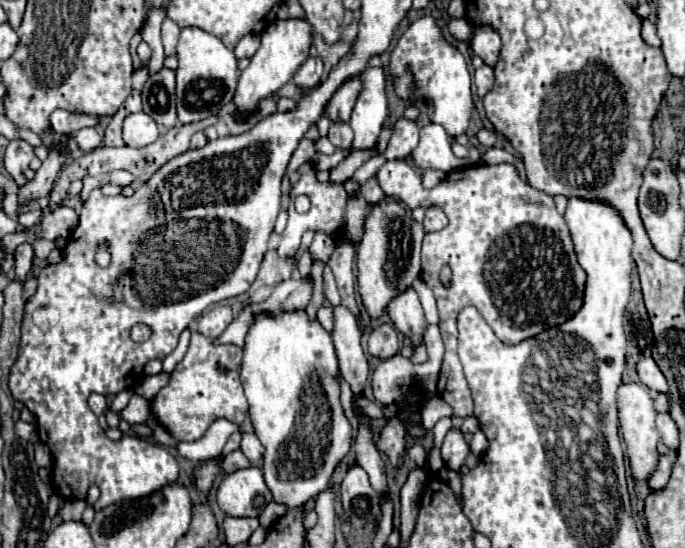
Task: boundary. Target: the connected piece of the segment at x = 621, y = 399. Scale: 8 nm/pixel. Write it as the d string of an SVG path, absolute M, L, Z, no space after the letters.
M620 384L618 388L618 418L620 418L620 428L622 428L622 436L624 436L624 444L626 444L626 452L630 458L630 466L632 466L632 474L634 478L642 478L646 480L656 462L658 462L658 452L656 452L656 444L660 440L656 428L654 428L654 418L656 412L652 408L652 398L648 394L648 388L644 384Z

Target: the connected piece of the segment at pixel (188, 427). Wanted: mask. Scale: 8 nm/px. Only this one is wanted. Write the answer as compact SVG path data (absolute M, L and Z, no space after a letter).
M192 332L190 348L184 360L174 368L170 384L164 386L150 404L152 416L176 440L184 442L200 440L208 426L218 418L242 424L248 414L248 402L240 384L240 362L242 350L238 346L216 346L210 338Z

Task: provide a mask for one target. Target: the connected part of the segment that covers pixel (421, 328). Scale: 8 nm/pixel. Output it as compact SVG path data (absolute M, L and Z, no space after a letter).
M406 288L406 292L402 292L394 300L390 300L386 314L390 316L396 330L400 330L402 334L412 338L414 346L418 342L422 342L422 336L424 336L428 324L424 320L424 312L422 312L422 306L420 306L420 300L418 300L418 294L414 288Z

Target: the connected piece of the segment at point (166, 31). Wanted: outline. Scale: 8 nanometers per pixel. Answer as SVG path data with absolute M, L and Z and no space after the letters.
M164 20L164 24L162 24L162 42L164 42L164 52L166 52L166 56L170 56L170 54L176 52L178 34L180 34L178 24L174 24L172 20Z

